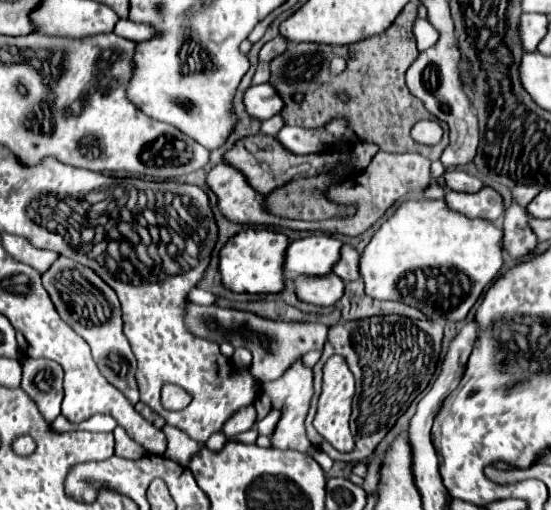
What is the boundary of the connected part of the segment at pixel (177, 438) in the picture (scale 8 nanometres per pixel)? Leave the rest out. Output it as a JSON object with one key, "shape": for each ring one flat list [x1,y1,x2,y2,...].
{"shape":[[167,425,167,427,163,427,163,431,169,441,169,459,187,467,189,461,201,451,201,445,197,441,191,441,191,437,177,427]]}

